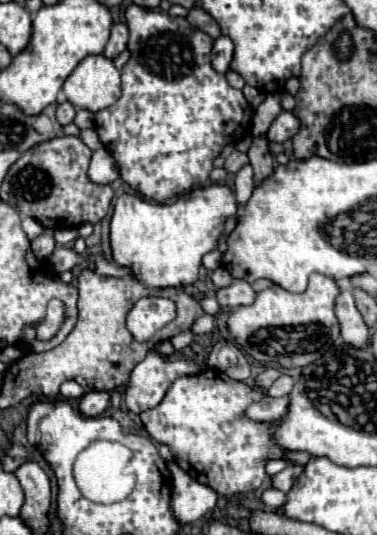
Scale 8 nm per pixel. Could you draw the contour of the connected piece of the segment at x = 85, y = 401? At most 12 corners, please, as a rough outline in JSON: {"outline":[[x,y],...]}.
{"outline":[[86,392],[78,412],[100,416],[108,410],[108,392]]}

